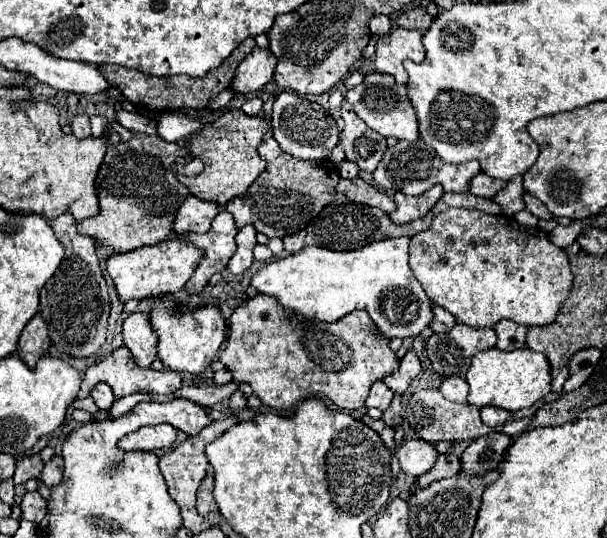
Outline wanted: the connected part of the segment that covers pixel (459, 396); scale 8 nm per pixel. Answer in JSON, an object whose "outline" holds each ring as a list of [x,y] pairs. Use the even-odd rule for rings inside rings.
{"outline":[[[452,376],[452,378],[442,378],[442,386],[440,392],[444,398],[452,400],[452,402],[460,402],[460,404],[468,404],[468,382]]]}

